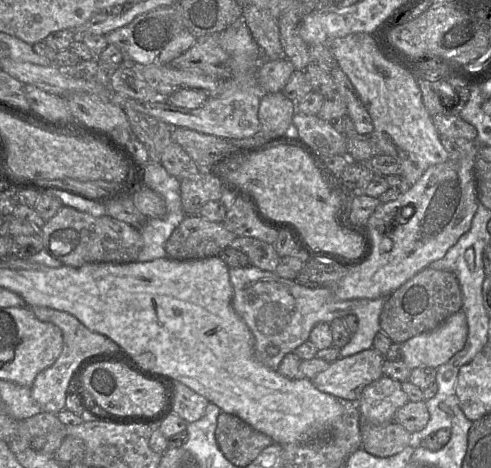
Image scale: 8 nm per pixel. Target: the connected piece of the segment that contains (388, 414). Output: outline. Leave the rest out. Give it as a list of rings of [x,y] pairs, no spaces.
[[[382,376],[363,389],[356,405],[362,421],[386,425],[393,422],[396,412],[408,402],[401,383]]]

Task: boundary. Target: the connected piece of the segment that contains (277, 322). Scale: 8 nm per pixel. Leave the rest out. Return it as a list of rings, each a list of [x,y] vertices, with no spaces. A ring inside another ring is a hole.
[[[250,264],[243,268],[229,268],[229,275],[233,286],[232,306],[254,336],[256,359],[267,368],[276,371],[285,355],[305,343],[317,324],[331,323],[348,315],[358,318],[358,329],[340,349],[340,357],[373,348],[374,337],[380,331],[380,314],[386,298],[339,300],[332,288],[306,287]]]

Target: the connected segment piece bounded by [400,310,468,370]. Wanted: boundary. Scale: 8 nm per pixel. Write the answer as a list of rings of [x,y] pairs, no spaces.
[[[460,310],[436,329],[400,344],[401,360],[410,370],[416,368],[437,369],[464,348],[467,334],[466,315]]]

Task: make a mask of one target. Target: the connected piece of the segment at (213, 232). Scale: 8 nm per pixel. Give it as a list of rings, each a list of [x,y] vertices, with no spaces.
[[[199,214],[186,215],[165,244],[167,256],[195,260],[219,256],[237,237],[223,223],[211,222]]]

